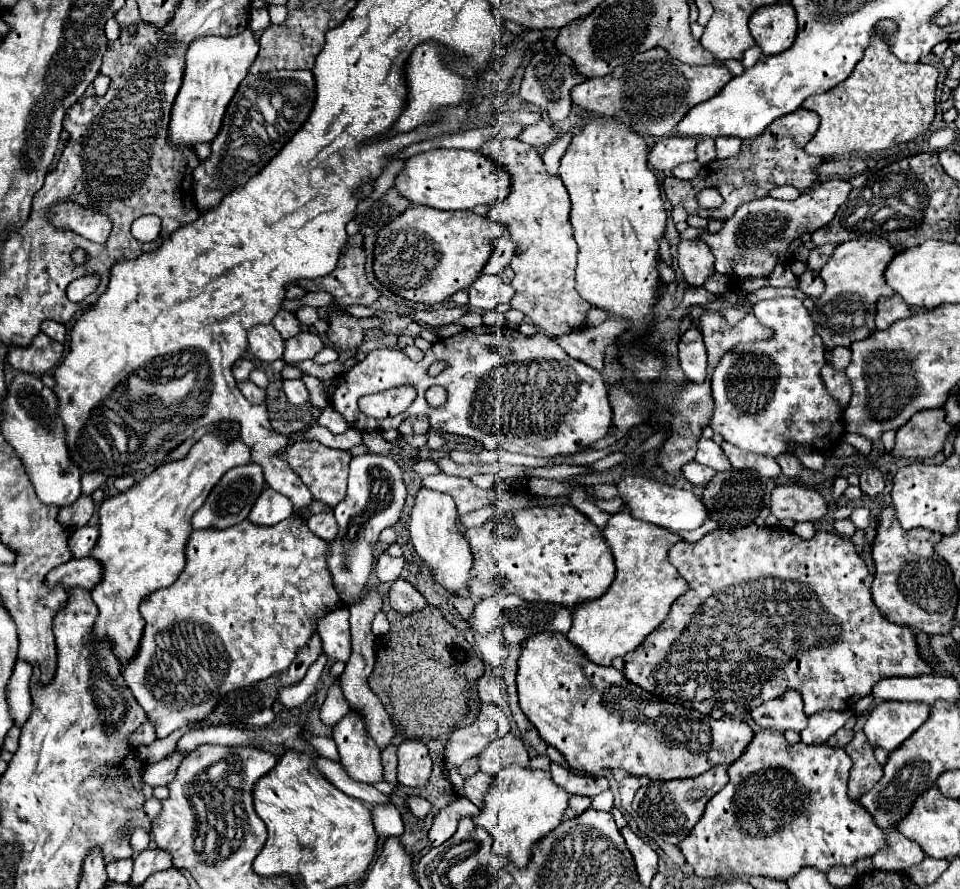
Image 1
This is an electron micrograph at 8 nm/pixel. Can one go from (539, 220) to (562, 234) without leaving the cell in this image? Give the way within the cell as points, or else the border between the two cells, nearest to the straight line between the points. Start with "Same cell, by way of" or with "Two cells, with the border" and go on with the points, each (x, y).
Same cell, by way of (551, 229)

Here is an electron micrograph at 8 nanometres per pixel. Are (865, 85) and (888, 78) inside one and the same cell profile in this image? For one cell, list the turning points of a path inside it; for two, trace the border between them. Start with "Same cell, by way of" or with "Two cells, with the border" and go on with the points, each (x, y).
Same cell, by way of (876, 83)

